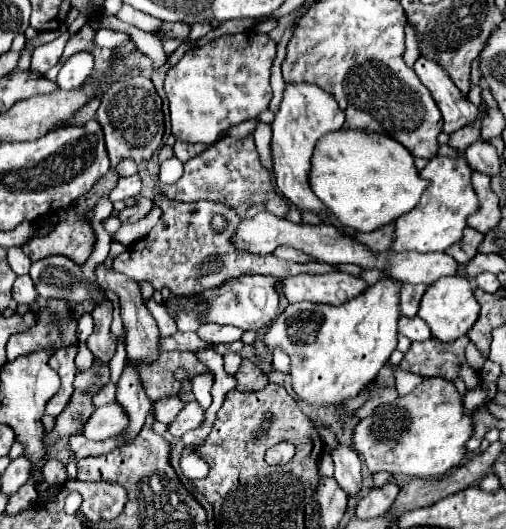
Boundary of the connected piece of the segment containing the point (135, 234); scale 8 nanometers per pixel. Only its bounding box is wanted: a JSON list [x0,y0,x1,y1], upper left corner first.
[115,203,161,247]

